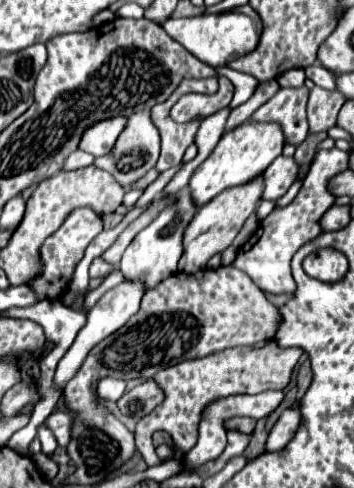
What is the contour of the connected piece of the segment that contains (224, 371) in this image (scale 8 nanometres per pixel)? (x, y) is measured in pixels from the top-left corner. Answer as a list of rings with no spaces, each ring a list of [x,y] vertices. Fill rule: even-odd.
[[[269,340],[261,346],[239,346],[213,352],[209,356],[179,362],[157,372],[157,378],[161,378],[161,390],[177,392],[177,396],[165,396],[165,400],[175,402],[167,402],[169,406],[161,406],[161,428],[171,428],[167,432],[171,434],[175,446],[179,446],[183,452],[189,452],[197,442],[201,414],[207,404],[233,394],[259,394],[265,390],[283,390],[289,384],[291,372],[301,354],[303,352],[299,348],[279,348],[273,340]]]

